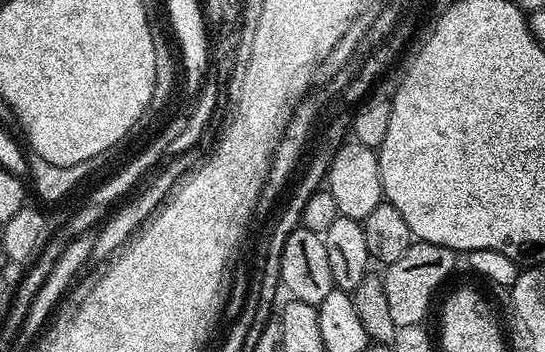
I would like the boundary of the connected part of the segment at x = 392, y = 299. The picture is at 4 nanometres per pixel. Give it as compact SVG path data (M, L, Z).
M418 241L407 246L406 252L385 268L382 280L384 293L387 294L389 312L397 328L416 326L423 322L422 318L429 313L430 302L433 301L438 286L454 271L454 259L455 252L446 247Z

